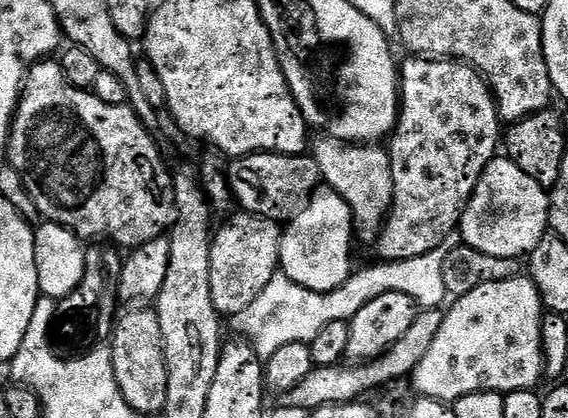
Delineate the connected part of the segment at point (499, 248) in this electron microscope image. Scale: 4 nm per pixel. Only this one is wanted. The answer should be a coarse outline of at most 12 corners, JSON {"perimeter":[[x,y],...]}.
{"perimeter":[[496,158],[462,212],[465,247],[529,257],[550,192]]}

